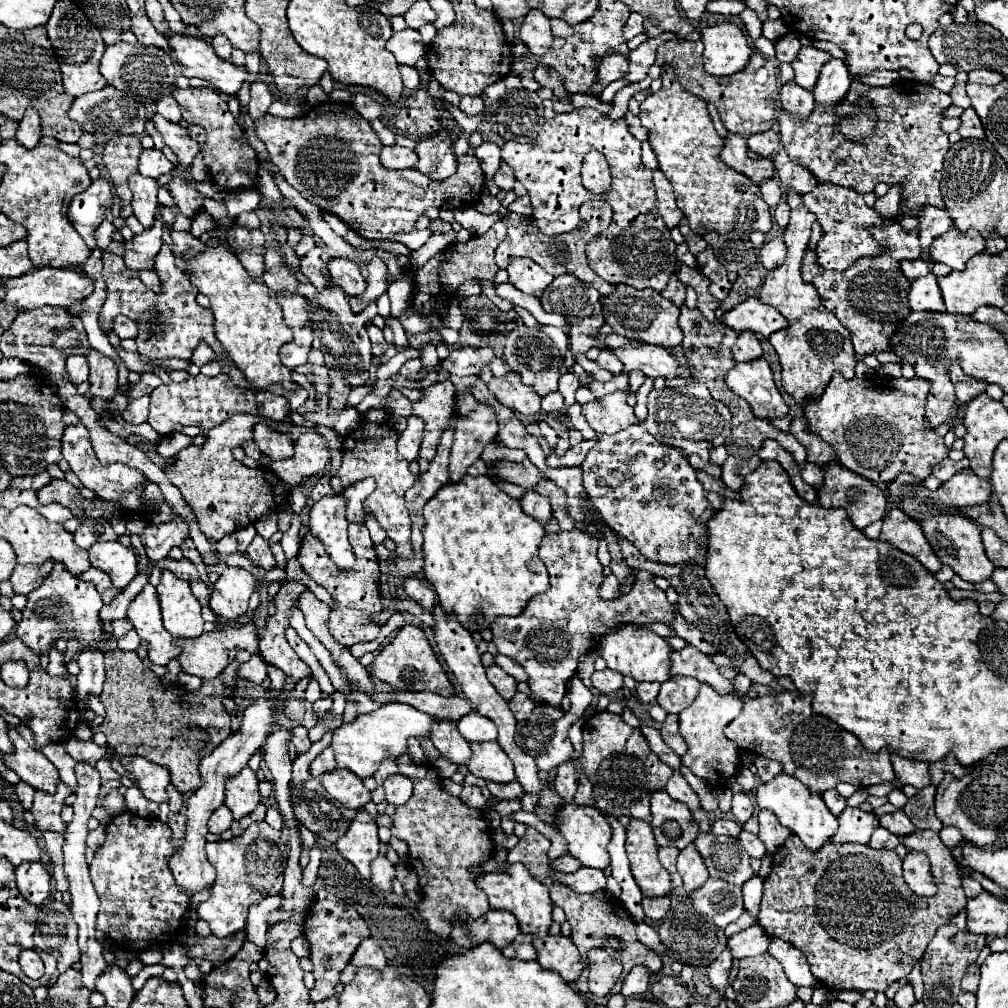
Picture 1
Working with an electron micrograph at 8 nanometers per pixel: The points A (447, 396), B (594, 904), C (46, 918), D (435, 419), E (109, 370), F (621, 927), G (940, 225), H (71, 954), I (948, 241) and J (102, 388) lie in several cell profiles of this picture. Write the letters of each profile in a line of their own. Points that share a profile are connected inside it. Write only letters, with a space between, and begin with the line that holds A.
A D
B F
C H
E J
G
I

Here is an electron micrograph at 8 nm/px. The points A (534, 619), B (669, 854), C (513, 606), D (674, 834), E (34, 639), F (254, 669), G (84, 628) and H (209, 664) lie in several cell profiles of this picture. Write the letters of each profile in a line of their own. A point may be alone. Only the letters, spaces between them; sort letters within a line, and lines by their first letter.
A
B
C
D
E G
F
H

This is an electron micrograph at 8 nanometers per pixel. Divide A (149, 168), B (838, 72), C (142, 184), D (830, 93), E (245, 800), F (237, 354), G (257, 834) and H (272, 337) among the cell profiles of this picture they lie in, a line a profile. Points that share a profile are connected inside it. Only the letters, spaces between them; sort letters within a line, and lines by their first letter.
A
B D
C
E
F H
G

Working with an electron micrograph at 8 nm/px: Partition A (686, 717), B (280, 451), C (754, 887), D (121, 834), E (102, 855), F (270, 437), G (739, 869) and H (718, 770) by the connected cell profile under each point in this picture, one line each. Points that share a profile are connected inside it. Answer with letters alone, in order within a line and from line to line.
A H
B F
C
D E
G

